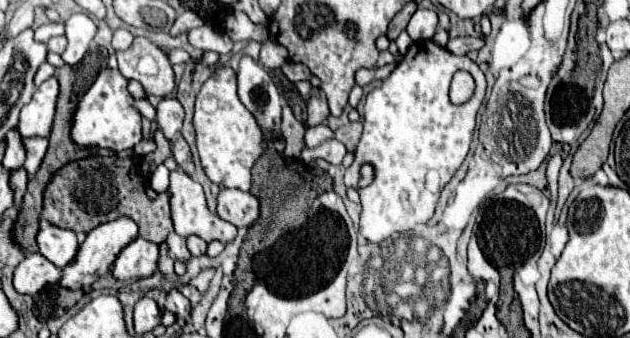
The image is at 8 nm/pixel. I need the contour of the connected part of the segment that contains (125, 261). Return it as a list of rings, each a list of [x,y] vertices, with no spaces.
[[[139,236],[121,250],[121,254],[113,264],[113,274],[119,280],[147,278],[157,272],[157,258],[159,258],[159,246]]]

